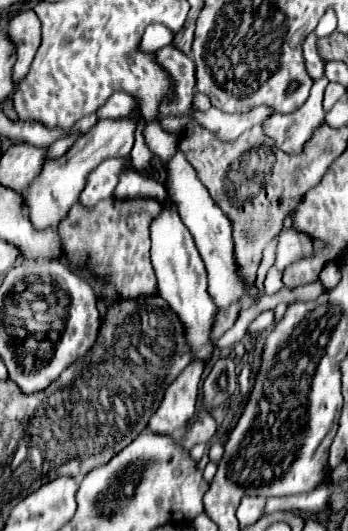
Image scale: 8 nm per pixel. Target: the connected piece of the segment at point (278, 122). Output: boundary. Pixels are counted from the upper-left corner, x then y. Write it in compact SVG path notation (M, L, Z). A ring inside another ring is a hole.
M328 79L314 81L308 101L298 111L288 113L288 115L272 113L272 117L262 121L262 133L274 139L280 151L290 153L290 155L302 153L304 143L312 137L316 127L324 123L322 95L324 95L326 85L328 85Z

